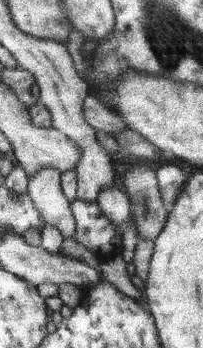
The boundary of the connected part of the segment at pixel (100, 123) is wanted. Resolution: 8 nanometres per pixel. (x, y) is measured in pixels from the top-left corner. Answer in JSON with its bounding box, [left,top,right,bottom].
[82,95,128,134]

